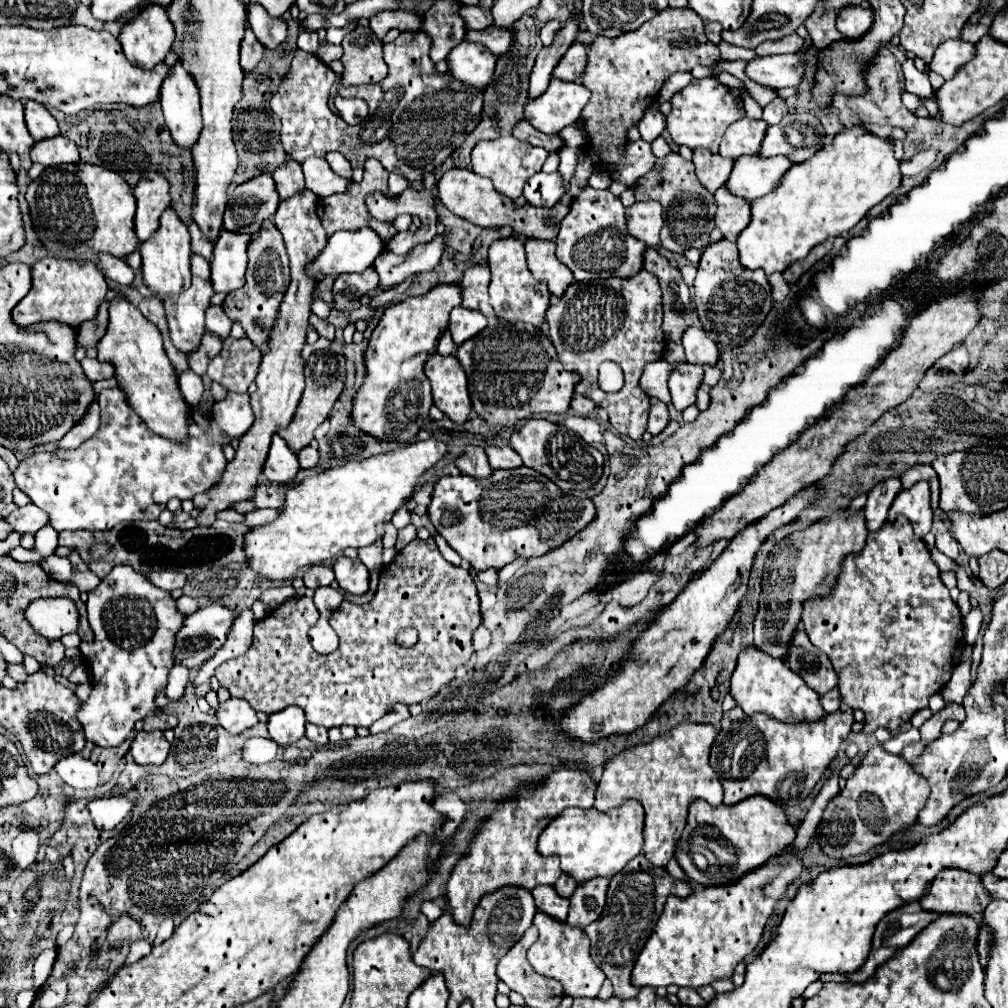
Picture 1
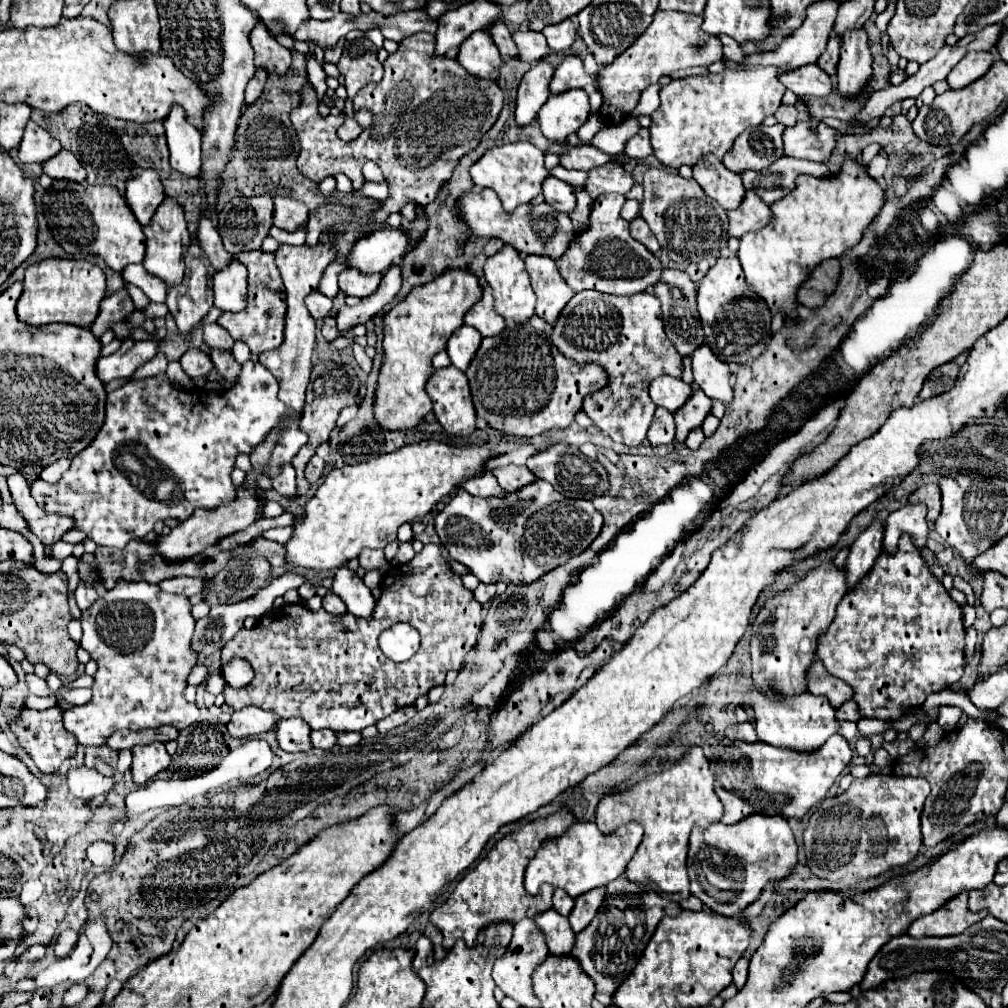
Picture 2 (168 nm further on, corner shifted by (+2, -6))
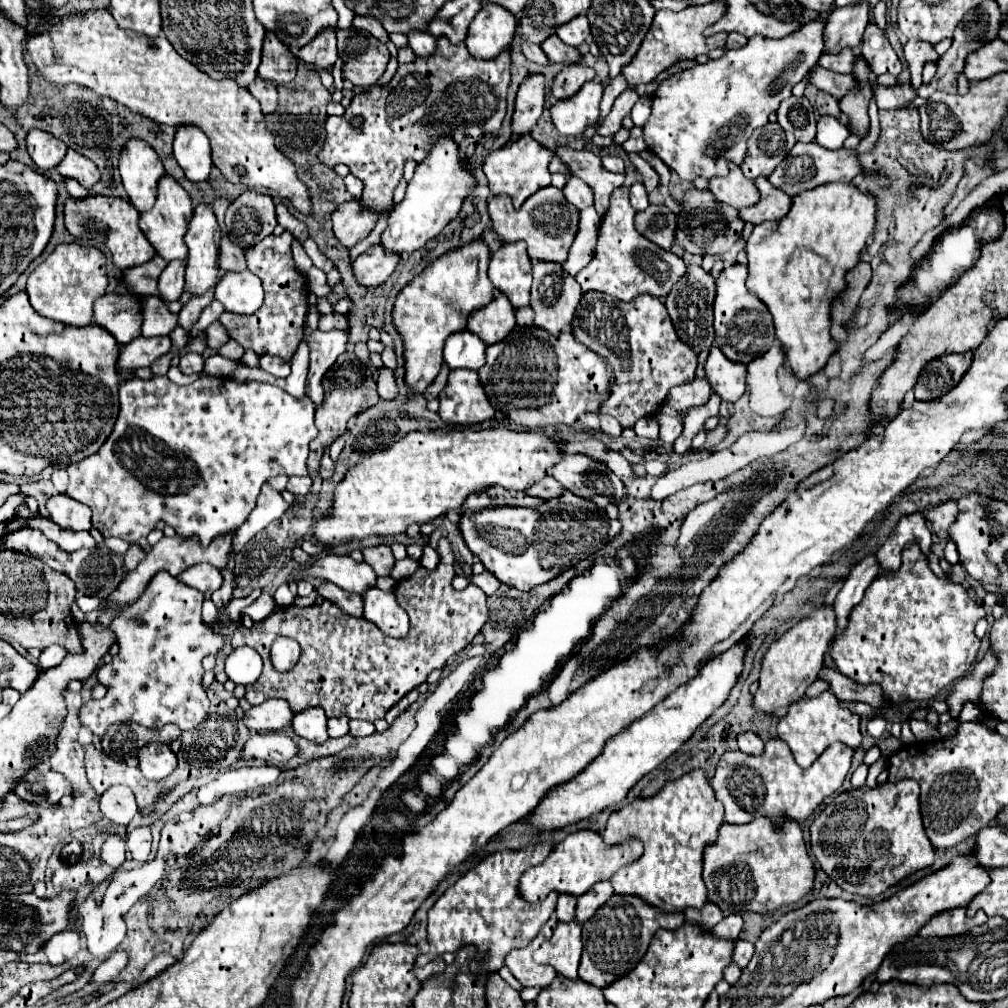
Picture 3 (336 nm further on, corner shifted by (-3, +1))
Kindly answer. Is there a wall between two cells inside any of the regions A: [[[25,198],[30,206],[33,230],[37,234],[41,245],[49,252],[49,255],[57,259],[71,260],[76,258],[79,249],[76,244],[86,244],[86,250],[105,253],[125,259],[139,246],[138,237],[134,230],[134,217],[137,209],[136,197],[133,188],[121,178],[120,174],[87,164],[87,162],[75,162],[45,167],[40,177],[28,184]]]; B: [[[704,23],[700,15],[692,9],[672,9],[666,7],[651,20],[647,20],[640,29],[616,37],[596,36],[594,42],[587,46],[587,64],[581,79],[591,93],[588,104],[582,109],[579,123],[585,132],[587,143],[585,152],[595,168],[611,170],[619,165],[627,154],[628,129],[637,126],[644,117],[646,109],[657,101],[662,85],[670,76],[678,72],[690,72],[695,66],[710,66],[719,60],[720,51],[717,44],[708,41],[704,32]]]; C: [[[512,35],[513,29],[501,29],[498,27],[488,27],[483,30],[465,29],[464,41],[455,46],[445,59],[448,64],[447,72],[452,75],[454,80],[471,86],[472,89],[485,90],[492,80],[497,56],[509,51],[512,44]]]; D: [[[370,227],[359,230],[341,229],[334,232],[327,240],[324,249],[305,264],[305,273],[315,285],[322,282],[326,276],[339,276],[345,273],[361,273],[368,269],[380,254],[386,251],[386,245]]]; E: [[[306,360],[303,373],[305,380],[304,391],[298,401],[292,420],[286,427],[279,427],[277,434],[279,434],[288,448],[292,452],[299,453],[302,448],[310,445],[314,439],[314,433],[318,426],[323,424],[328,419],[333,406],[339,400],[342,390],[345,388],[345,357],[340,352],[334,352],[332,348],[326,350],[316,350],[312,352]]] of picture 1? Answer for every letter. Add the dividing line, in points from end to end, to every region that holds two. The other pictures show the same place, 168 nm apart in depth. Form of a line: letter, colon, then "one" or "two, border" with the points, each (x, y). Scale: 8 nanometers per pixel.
A: one
B: one
C: two, border (464, 41), (481, 44), (496, 56)
D: one
E: one

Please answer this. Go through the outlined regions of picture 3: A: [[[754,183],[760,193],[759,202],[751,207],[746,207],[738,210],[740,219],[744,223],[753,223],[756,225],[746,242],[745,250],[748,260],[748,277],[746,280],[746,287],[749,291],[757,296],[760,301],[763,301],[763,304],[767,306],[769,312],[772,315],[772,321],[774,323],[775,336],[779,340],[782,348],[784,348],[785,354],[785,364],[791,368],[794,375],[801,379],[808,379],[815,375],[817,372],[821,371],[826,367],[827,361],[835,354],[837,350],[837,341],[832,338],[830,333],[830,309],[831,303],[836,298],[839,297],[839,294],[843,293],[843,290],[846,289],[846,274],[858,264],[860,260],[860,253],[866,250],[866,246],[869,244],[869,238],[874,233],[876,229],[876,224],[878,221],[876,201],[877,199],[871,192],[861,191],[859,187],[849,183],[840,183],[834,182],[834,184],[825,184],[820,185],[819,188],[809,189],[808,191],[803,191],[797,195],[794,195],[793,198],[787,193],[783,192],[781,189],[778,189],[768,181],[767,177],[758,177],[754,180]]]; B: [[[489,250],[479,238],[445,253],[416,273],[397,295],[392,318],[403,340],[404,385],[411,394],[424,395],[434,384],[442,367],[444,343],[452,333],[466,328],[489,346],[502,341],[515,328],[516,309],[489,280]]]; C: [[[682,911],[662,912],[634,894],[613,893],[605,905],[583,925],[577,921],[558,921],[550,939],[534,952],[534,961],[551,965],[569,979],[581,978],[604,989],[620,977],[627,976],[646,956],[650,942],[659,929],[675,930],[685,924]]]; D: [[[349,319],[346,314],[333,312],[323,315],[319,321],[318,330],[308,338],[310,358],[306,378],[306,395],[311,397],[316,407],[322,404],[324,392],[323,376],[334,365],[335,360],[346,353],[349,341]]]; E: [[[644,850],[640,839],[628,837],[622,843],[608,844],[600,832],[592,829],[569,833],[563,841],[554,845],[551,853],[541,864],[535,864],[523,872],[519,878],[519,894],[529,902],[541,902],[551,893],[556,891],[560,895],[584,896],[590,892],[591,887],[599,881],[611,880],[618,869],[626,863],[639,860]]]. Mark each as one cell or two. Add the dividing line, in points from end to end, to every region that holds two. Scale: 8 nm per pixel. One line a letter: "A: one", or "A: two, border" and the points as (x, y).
A: two, border (792, 198), (788, 210), (781, 218), (765, 220), (756, 225)
B: two, border (494, 288), (492, 298), (486, 304), (476, 308), (467, 317), (466, 328)
C: two, border (582, 925), (582, 950), (577, 967), (578, 977)
D: two, border (348, 327), (333, 328), (327, 331), (318, 330)
E: one

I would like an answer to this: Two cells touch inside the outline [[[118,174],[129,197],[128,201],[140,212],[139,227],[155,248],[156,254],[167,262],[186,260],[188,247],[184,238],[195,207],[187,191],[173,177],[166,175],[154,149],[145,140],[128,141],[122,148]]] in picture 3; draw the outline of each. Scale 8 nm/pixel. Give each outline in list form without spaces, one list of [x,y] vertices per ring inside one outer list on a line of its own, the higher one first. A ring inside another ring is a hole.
[[[132,139],[125,144],[118,174],[128,201],[139,212],[151,209],[157,198],[159,180],[166,175],[166,171],[160,157],[145,140]]]
[[[165,175],[158,183],[158,193],[152,208],[140,212],[139,227],[145,233],[147,240],[156,254],[167,262],[175,260],[186,260],[188,247],[185,244],[185,235],[194,212],[192,199],[187,191],[170,175]]]

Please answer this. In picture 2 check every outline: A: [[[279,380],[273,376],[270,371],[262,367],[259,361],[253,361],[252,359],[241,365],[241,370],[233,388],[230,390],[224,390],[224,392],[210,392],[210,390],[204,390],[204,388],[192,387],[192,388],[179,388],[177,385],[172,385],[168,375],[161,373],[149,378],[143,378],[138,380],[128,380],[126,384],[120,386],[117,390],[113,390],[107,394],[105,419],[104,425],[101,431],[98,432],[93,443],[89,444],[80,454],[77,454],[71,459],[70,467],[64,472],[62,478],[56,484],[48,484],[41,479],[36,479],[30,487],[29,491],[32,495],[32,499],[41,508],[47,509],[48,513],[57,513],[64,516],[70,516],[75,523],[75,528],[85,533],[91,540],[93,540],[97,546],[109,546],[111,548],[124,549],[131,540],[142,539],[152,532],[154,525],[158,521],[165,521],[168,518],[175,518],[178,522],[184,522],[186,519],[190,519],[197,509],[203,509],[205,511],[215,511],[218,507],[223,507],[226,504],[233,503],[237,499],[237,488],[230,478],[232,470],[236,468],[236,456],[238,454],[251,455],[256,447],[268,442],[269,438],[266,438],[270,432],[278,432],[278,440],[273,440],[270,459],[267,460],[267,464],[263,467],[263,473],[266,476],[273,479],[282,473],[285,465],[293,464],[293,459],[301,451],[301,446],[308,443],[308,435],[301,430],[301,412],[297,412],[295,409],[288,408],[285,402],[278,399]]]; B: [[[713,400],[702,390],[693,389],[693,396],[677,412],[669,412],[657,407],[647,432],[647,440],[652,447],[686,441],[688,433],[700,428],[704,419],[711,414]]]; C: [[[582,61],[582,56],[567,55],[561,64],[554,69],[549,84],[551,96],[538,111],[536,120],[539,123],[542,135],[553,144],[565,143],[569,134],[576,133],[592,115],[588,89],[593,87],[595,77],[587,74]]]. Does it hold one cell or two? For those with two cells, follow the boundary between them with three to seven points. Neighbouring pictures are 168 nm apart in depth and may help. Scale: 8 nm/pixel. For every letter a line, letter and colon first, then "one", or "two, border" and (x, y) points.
A: one
B: two, border (673, 413), (674, 428), (675, 442)
C: two, border (587, 90), (584, 88), (572, 88), (561, 93), (551, 94)

